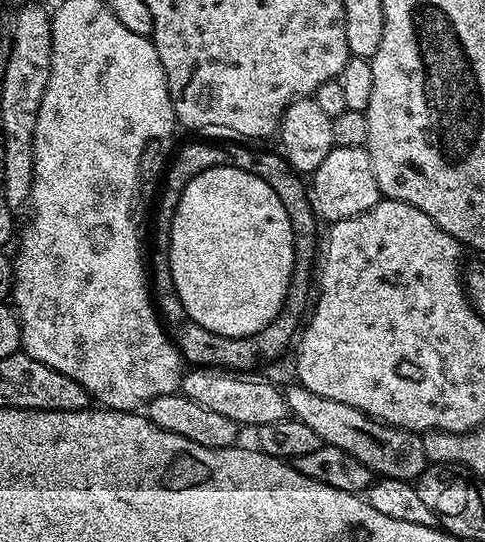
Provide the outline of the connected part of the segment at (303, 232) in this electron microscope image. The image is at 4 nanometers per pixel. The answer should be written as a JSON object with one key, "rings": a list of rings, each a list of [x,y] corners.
{"rings":[[[225,140],[217,145],[217,154],[225,154],[225,158],[217,158],[217,163],[227,168],[239,168],[243,172],[251,172],[263,180],[263,184],[271,184],[275,196],[283,200],[283,208],[287,208],[287,220],[291,220],[291,232],[293,233],[293,247],[295,248],[295,260],[293,261],[293,275],[289,281],[289,291],[285,297],[285,303],[281,305],[281,310],[259,332],[247,336],[249,346],[253,346],[253,372],[260,371],[264,366],[272,364],[276,358],[284,356],[294,345],[297,337],[297,313],[301,315],[300,302],[305,302],[307,297],[306,278],[315,271],[315,263],[319,258],[319,238],[317,242],[317,226],[319,219],[317,213],[311,208],[309,191],[302,175],[298,174],[280,153],[272,154],[269,150],[252,150],[252,145],[238,144],[233,140]]]}

